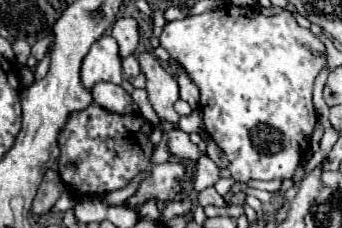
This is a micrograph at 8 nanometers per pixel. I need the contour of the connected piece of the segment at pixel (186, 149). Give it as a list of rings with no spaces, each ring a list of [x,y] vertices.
[[[179,128],[175,130],[161,130],[167,136],[167,150],[175,156],[181,156],[185,160],[197,162],[199,158],[199,148],[189,140],[189,134],[181,132]]]

